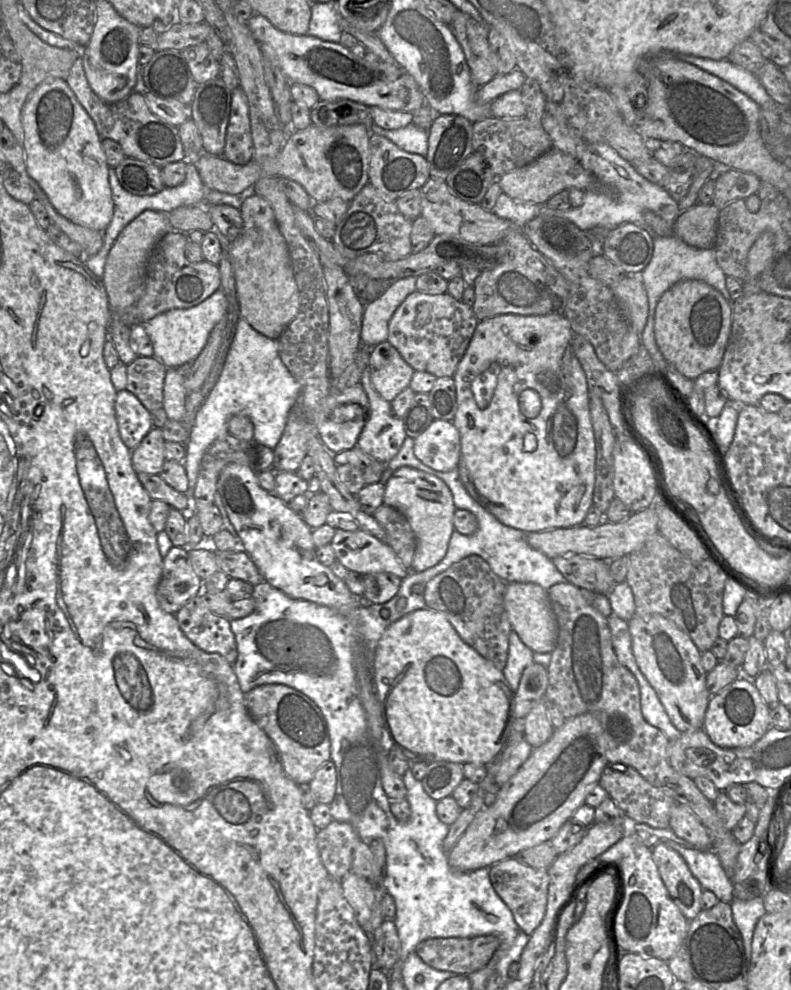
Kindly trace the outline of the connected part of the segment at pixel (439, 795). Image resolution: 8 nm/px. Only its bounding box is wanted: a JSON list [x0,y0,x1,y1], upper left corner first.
[421,761,463,802]

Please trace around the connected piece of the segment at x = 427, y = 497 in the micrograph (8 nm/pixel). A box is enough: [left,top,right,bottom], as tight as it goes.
[383,466,456,572]

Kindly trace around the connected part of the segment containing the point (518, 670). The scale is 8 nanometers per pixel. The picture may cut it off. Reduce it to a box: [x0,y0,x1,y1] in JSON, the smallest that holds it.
[503,630,534,692]

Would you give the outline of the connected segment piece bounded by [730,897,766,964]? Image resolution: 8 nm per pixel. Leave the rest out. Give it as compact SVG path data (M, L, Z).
M757 897L747 901L733 899L730 903L732 918L743 941L743 946L749 964L751 958L752 937L758 920L766 913L763 898Z

